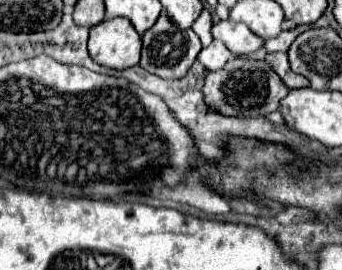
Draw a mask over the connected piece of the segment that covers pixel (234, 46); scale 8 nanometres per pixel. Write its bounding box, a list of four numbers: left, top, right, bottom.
[213,21,265,57]

